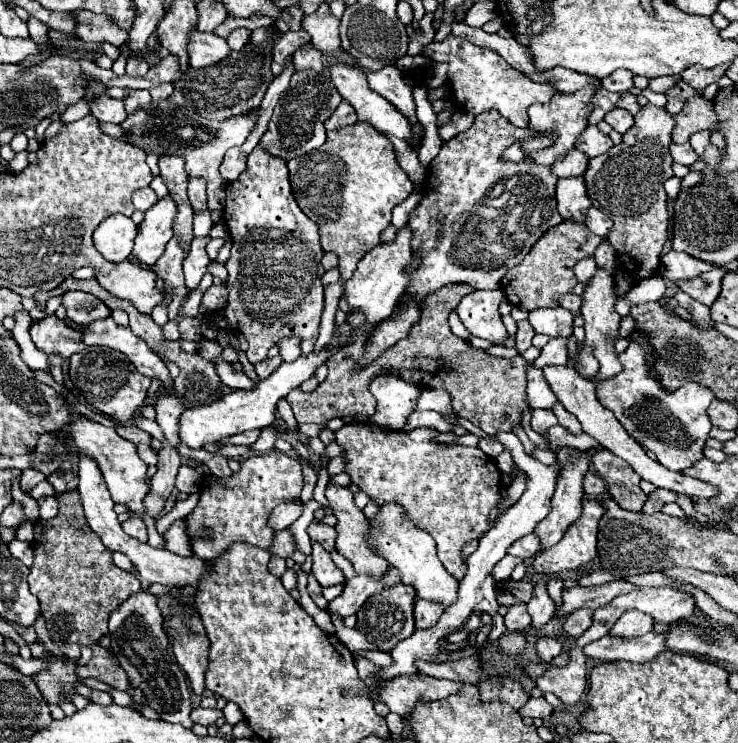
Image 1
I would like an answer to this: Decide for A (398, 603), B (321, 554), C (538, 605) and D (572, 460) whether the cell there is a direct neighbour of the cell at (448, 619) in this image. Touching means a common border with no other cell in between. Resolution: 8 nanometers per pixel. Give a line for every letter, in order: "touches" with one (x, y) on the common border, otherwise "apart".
A: touches (401, 641)
B: apart
C: apart
D: touches (551, 497)

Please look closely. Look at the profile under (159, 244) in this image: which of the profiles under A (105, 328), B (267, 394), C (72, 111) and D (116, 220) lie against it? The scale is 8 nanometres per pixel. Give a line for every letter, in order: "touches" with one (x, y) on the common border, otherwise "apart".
A: apart
B: apart
C: apart
D: touches (134, 239)

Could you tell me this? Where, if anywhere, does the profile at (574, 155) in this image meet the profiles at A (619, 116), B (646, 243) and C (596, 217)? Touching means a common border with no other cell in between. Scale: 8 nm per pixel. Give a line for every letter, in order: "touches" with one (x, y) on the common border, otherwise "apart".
A: apart
B: touches (587, 166)
C: apart

